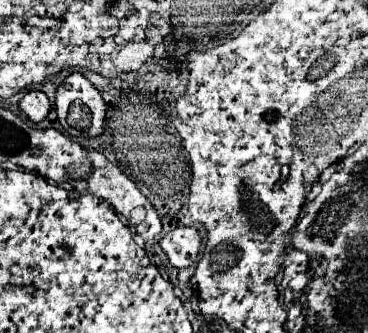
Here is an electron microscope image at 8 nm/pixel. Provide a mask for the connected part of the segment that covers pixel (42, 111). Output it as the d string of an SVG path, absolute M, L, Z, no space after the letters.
M31 90L31 92L27 92L25 98L21 100L19 108L27 114L27 118L29 118L31 122L37 124L37 122L43 122L43 120L49 116L51 102L49 102L49 98L47 98L43 92Z

